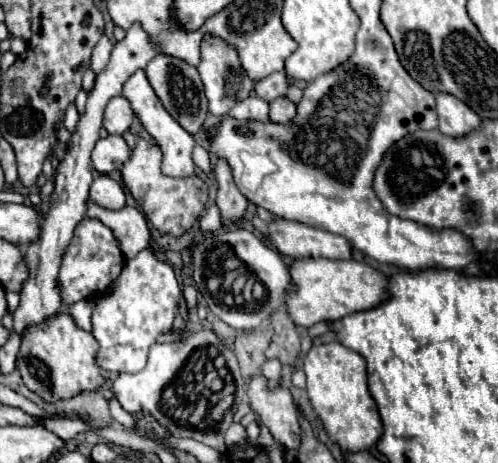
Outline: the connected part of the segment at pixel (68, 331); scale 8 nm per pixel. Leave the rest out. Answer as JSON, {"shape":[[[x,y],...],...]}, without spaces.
{"shape":[[[59,312],[41,324],[25,328],[17,354],[17,368],[29,390],[37,392],[45,402],[55,402],[59,398],[71,398],[81,390],[95,390],[101,386],[101,368],[95,364],[97,350],[99,344],[93,334],[81,330],[69,312]]]}

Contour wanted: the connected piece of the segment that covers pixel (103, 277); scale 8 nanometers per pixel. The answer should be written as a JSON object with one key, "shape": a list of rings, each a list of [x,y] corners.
{"shape":[[[83,218],[71,238],[71,244],[63,252],[61,268],[59,268],[59,288],[61,288],[61,302],[65,306],[71,306],[85,298],[97,298],[101,296],[107,286],[119,276],[121,268],[125,264],[125,256],[111,232],[103,222],[95,218]]]}

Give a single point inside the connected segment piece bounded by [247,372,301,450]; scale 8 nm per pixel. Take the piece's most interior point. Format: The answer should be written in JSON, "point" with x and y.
{"point":[276,408]}

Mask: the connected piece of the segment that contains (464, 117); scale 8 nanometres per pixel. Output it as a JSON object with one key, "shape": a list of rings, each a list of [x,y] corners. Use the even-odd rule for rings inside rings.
{"shape":[[[437,92],[437,116],[439,116],[439,130],[447,136],[465,136],[467,132],[475,130],[481,126],[481,118],[467,108],[459,98]]]}

